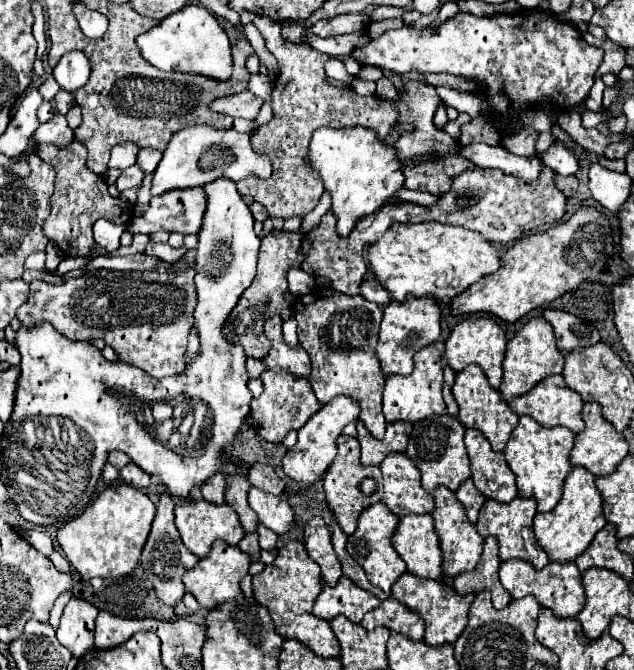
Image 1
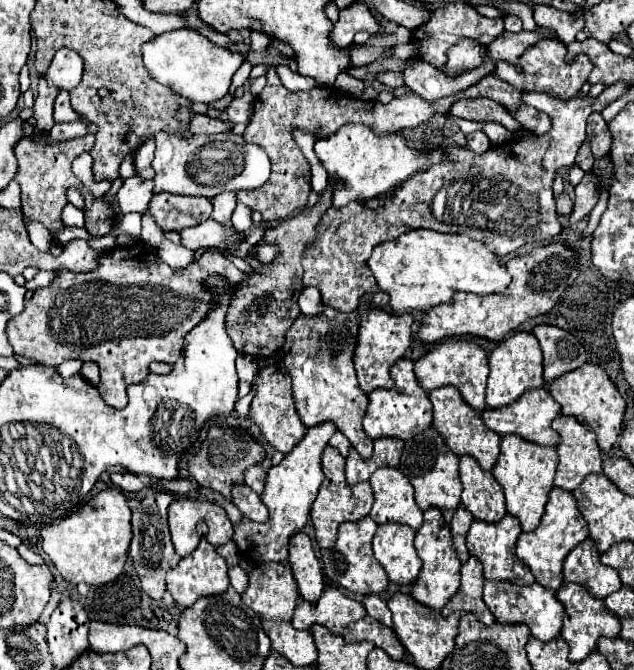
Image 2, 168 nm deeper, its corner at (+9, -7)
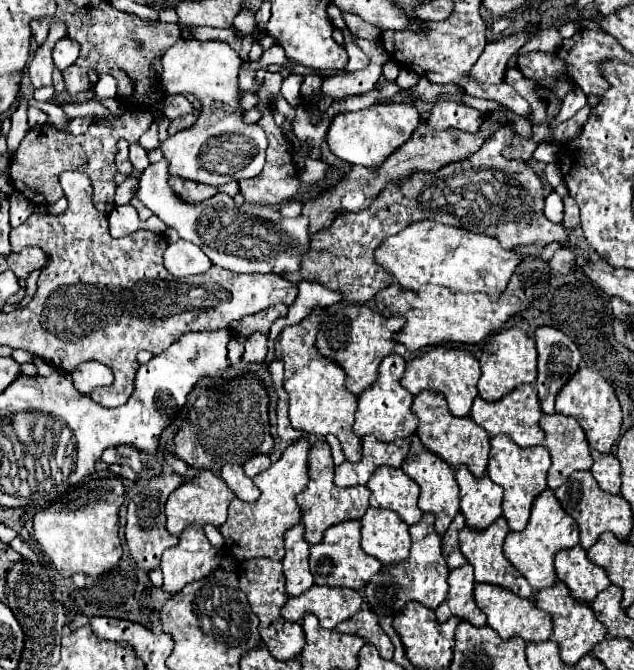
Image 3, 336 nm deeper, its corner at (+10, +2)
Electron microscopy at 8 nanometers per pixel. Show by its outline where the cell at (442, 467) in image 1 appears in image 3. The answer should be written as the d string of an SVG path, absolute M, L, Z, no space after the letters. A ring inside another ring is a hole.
M414 435L412 437L412 445L410 445L410 453L402 465L402 471L406 475L410 475L418 485L420 485L420 499L418 499L418 507L422 511L430 511L436 521L434 521L434 529L438 535L444 535L448 525L452 523L452 519L460 513L460 499L458 499L458 485L454 479L454 469L450 469L450 465L446 465L444 459L440 459L434 453L428 453L428 449L424 449L420 445L420 439Z

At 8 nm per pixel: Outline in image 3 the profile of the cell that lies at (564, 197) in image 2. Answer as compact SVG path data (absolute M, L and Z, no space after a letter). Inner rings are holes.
M570 195L564 197L564 221L562 221L562 225L566 229L576 229L580 225L580 211L578 211L576 201Z

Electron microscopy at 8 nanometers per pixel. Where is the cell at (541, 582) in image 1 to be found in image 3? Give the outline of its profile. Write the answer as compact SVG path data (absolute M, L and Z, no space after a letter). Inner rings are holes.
M476 583L476 587L474 587L474 601L480 607L480 611L486 613L488 625L504 641L508 641L512 637L520 637L526 643L542 643L542 641L548 641L552 637L552 621L550 621L548 613L542 613L540 609L536 609L532 599L514 597L514 593L508 593L508 589L500 589L496 585Z

